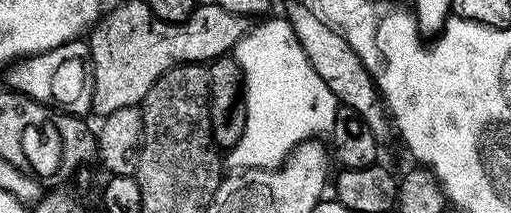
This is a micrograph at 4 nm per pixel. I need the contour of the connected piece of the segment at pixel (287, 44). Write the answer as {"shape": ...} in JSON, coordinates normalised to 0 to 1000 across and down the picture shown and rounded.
{"shape":[[[562,85],[515,94],[454,239],[479,352],[481,568],[470,671],[442,728],[448,789],[538,793],[589,667],[644,629],[661,488],[603,286]]]}

